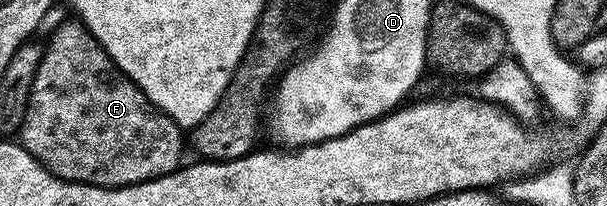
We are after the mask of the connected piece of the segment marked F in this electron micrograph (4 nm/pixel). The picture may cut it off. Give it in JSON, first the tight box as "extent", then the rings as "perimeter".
{"extent":[21,21,185,187],"perimeter":[[[68,21],[61,24],[55,31],[50,32],[48,39],[51,40],[46,40],[41,69],[37,69],[37,81],[33,81],[31,86],[29,113],[25,113],[25,125],[21,132],[21,146],[45,170],[53,173],[58,179],[64,179],[66,183],[80,183],[90,187],[132,187],[133,185],[148,183],[154,179],[160,179],[180,170],[181,164],[184,162],[184,160],[182,161],[183,143],[185,147],[184,128],[173,122],[157,105],[153,105],[153,101],[149,101],[146,93],[111,60],[107,50],[97,41],[97,37],[93,37],[93,33],[89,33],[87,26],[78,21]]]}

